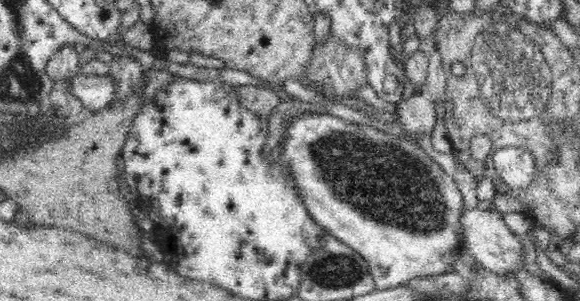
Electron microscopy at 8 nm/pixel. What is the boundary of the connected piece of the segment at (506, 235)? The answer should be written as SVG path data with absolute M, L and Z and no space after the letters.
M477 205L475 208L465 208L462 222L464 226L464 251L474 257L482 268L500 275L512 273L526 273L523 263L524 245L520 237L512 232L502 218L499 211L489 205Z

